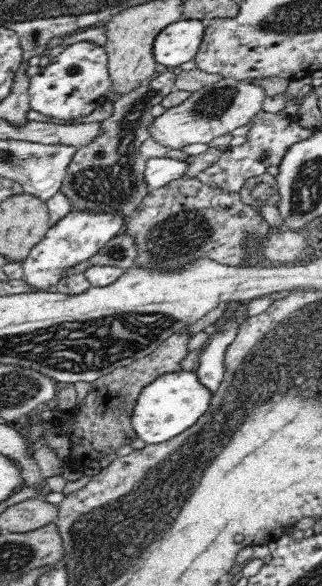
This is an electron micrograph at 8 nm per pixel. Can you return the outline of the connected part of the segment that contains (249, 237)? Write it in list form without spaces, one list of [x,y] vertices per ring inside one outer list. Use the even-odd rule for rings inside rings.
[[[183,174],[168,185],[150,191],[127,218],[127,234],[134,238],[138,255],[134,264],[147,272],[176,273],[206,259],[244,268],[260,263],[262,245],[274,232],[262,222],[258,210],[242,202],[238,192],[206,185]]]

